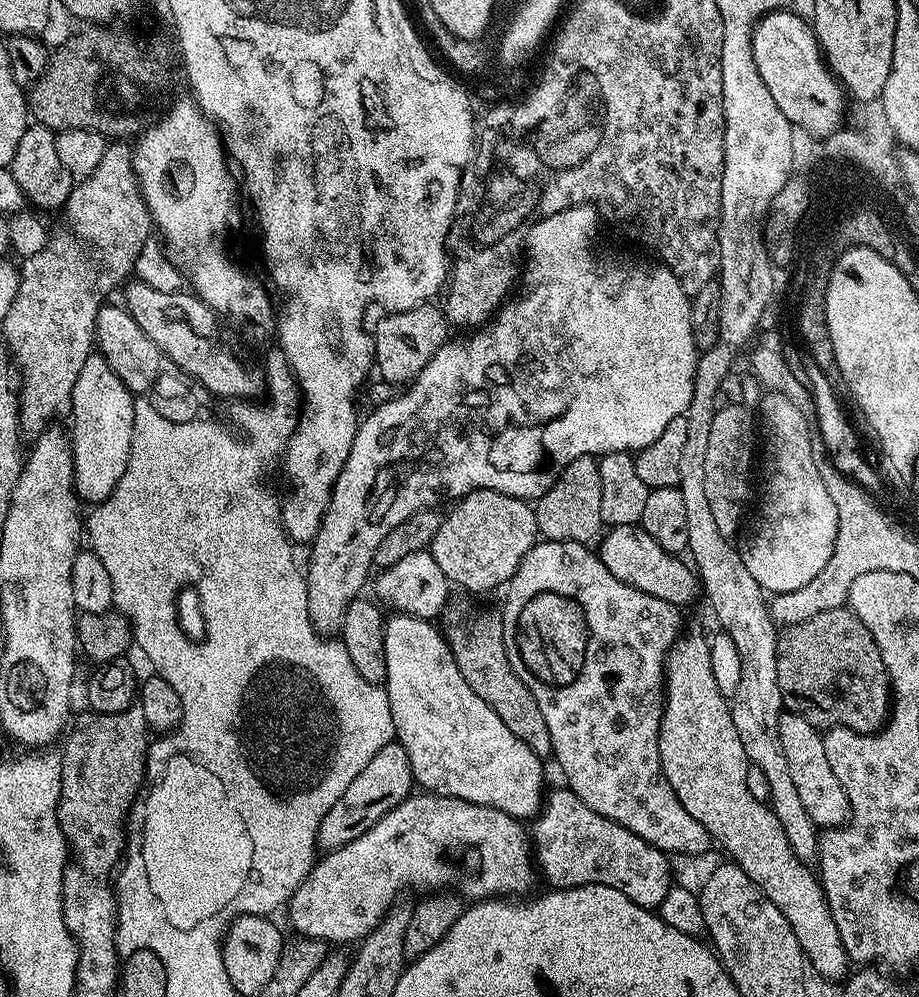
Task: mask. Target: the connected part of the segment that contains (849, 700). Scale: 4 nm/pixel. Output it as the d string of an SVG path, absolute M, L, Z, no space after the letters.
M848 607L826 610L806 618L806 622L789 624L779 633L776 642L778 662L778 690L784 699L784 707L789 712L806 718L815 728L849 728L855 732L875 734L885 727L890 715L892 701L892 681L882 662L882 654L866 626Z

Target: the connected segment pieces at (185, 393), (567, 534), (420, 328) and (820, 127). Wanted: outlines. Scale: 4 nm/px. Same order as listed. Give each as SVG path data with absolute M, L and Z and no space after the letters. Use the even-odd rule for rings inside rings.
M117 306L117 308L105 307L100 315L96 317L96 327L98 329L99 347L100 344L104 347L102 349L103 355L111 358L118 365L120 380L129 390L136 390L139 384L144 388L152 388L156 384L156 392L162 399L172 399L162 404L162 408L165 413L171 414L170 419L176 424L187 424L189 420L199 413L196 411L199 410L200 403L206 399L206 393L202 385L197 384L189 376L185 376L183 372L171 366L165 367L164 376L160 376L159 370L156 369L158 353L155 348L146 346L140 335L138 322L134 322L134 318L129 312L120 306ZM136 352L140 353L136 356ZM135 356L136 364L131 364L131 360Z
M595 456L574 458L574 462L570 462L570 466L562 470L554 486L550 486L550 490L546 490L546 494L542 494L535 501L536 530L543 539L588 544L601 535L604 519L602 478L598 478L599 469L600 465Z
M435 303L419 304L405 312L385 315L384 321L374 328L376 354L374 368L388 384L407 385L416 379L421 370L434 358L434 354L449 339L450 325L441 309Z
M796 10L765 14L752 32L752 53L758 74L762 82L766 82L766 90L770 90L770 98L774 98L778 110L786 114L793 129L821 137L841 127L846 93L828 69L820 42L805 17L803 20Z

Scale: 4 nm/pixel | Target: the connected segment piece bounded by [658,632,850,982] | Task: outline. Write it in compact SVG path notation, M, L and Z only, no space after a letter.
M700 632L681 635L672 644L664 662L664 713L660 719L658 738L662 774L666 782L670 782L670 790L674 790L686 814L697 820L713 841L732 855L729 856L731 863L738 865L753 882L759 884L766 898L782 910L786 922L790 922L794 930L794 938L798 938L802 946L811 971L813 968L824 980L843 981L849 975L850 961L824 897L824 885L820 883L817 873L813 869L811 872L808 869L811 867L796 857L790 838L786 838L786 830L782 830L782 822L778 822L771 807L765 801L754 798L754 794L750 794L750 786L746 786L746 774L750 767L748 755L742 746L742 738L738 738L738 726L734 726L730 700L718 690L714 680L708 647L707 635L703 636Z

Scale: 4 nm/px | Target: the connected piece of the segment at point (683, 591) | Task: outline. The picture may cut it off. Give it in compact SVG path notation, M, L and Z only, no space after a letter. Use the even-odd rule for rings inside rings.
M635 524L609 527L599 541L598 555L618 582L634 586L654 598L662 598L677 606L692 604L701 595L700 581L691 563L680 561L679 555L668 552ZM608 532L608 533L607 533ZM604 540L604 541L603 541ZM601 543L601 544L600 544Z

